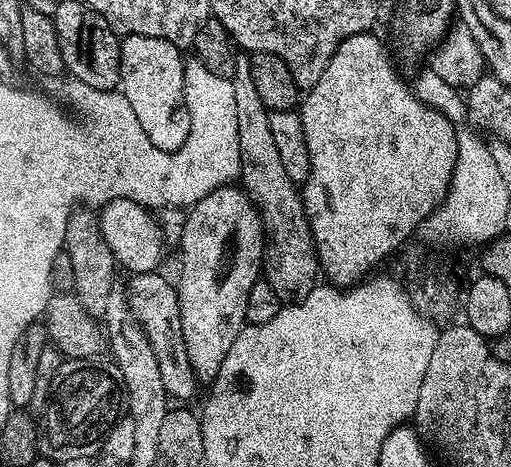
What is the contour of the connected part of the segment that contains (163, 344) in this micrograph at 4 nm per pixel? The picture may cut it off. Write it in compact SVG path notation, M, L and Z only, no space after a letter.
M159 270L147 271L129 278L129 283L126 283L128 307L132 310L136 322L146 333L154 349L154 357L158 357L158 370L162 372L162 385L166 393L173 400L188 401L184 399L192 399L196 395L198 380L196 374L192 372L190 357L186 353L186 345L182 337L182 321L176 287L168 284L160 274Z

